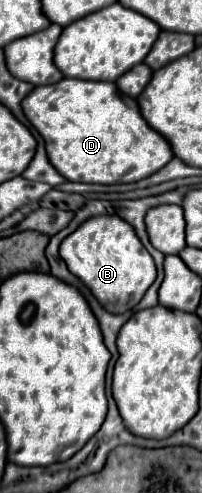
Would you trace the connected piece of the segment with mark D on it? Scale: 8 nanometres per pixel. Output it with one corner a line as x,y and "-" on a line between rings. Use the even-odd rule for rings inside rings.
65,77
55,85
35,87
21,107
43,137
49,163
67,181
133,183
153,175
173,157
169,143
141,117
137,101
123,95
115,83

